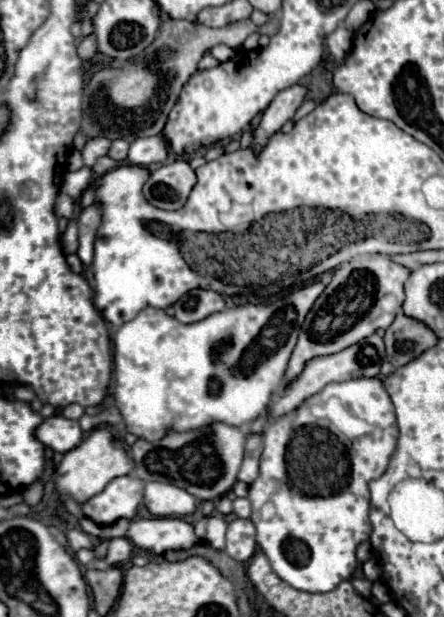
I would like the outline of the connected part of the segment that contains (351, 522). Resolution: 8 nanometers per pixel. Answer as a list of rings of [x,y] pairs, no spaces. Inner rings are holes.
[[[352,379],[344,383],[330,383],[324,391],[304,401],[296,411],[276,419],[264,431],[264,453],[260,459],[260,477],[252,487],[252,523],[256,525],[256,541],[260,535],[260,549],[268,557],[274,573],[292,585],[294,589],[308,593],[332,591],[340,581],[350,579],[356,569],[356,547],[370,537],[370,493],[368,481],[380,477],[398,443],[398,425],[394,415],[394,405],[382,387],[380,379]],[[330,397],[338,397],[348,411],[354,411],[364,421],[372,421],[374,431],[368,437],[348,441],[344,435],[326,419],[312,415],[312,405],[322,405]]]

